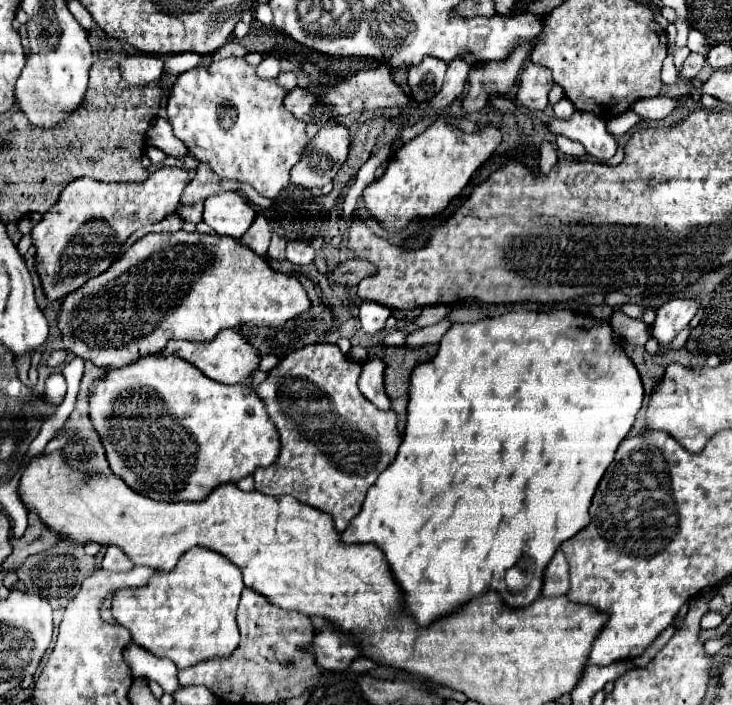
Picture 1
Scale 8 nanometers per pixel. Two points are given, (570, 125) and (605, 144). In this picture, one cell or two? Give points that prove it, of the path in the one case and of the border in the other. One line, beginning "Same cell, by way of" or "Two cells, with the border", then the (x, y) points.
Same cell, by way of (608, 142)

